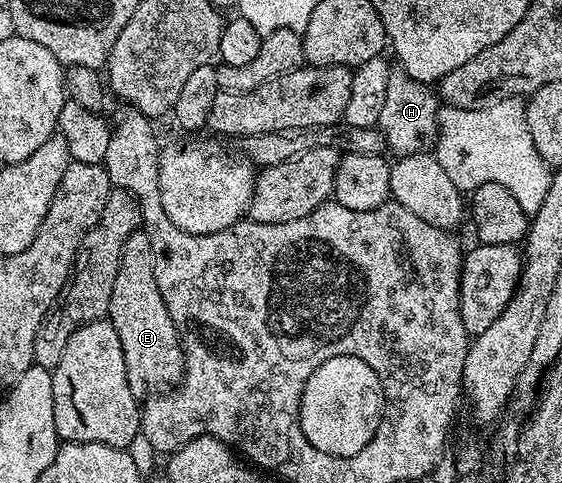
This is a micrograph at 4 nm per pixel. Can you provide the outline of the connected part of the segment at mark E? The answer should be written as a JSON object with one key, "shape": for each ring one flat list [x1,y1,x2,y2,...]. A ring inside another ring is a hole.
{"shape":[[143,229,131,233,131,237,127,237,127,245,123,245,123,257,119,257,119,273,115,273,115,289,111,289,107,318,115,325,115,333,119,333,119,345,123,345,123,361,127,365,127,381,131,385,131,393,138,401,168,392,180,384,181,378,185,376,185,354,179,333,171,321,171,313,167,313,167,305,163,305,159,285,155,285,155,253,151,253,151,241]]}

